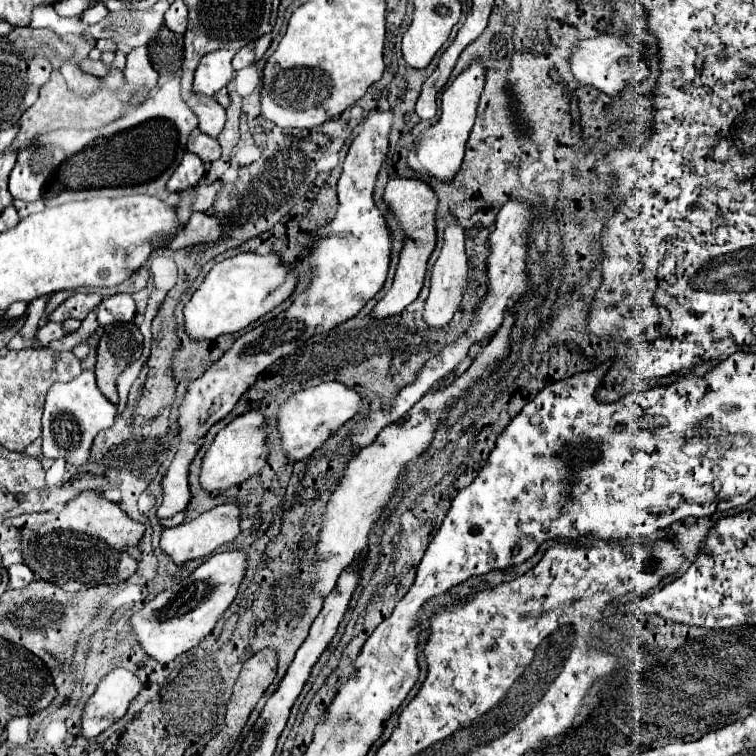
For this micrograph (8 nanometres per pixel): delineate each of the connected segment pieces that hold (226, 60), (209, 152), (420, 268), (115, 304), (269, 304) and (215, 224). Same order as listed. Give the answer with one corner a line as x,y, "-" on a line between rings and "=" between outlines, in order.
219,49
209,55
203,55
195,71
193,93
213,97
219,89
223,89
233,79
233,73
235,73
231,67
233,55
235,51
229,51
229,49
=
195,129
191,135
189,135
189,141
187,141
187,151
199,155
203,159
203,163
213,163
221,157
221,147
217,143
217,139
201,133
199,129
=
395,177
387,183
385,195
383,195
385,203
389,205
389,209
395,213
395,217
401,221
403,229
405,229
405,245
401,251
401,259
399,259
399,267
395,273
395,281
391,291
377,303
377,307
373,309
373,317
389,317
395,313
401,313
409,303
413,303
423,287
423,279
425,279
425,271
427,271
427,261
435,249
435,241
437,241
437,231
435,231
435,219
437,219
437,195
431,189
431,185
427,185
421,179
401,179
=
129,293
103,299
97,309
97,321
103,327
111,323
129,323
133,317
135,317
135,301
=
249,251
223,259
213,265
205,281
199,285
183,309
187,333
193,341
201,341
243,331
247,325
287,301
295,291
297,281
297,271
291,265
287,267
277,253
257,255
=
195,211
189,223
169,243
169,249
185,249
185,247
195,247
195,245
213,247
221,239
221,233
223,229
217,217

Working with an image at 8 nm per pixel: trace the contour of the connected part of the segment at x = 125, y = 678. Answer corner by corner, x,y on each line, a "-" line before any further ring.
127,669
111,671
97,687
95,695
83,709
81,735
91,739
117,723
129,709
129,703
139,695
143,683

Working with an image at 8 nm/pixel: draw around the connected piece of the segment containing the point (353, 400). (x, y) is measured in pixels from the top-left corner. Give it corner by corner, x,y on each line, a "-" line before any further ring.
327,381
317,387
303,389
289,397
279,409
279,433
283,437
283,449
291,461
307,459
317,451
333,433
337,433
351,417
359,413
363,405
361,395
339,381

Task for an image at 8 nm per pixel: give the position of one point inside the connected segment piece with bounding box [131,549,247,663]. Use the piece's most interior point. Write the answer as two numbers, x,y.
177,619

